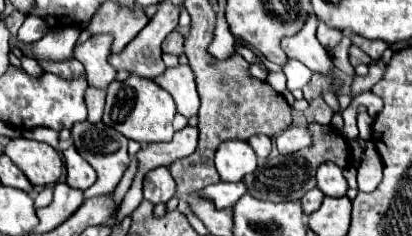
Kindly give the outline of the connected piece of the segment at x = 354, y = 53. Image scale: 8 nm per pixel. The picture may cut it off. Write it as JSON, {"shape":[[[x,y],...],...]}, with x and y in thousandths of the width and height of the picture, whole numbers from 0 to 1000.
{"shape":[[[852,195],[847,203],[847,254],[852,254],[852,271],[857,280],[867,280],[867,271],[900,271],[905,263],[905,246],[896,246],[896,229],[886,229],[876,203],[867,203],[867,195]]]}

